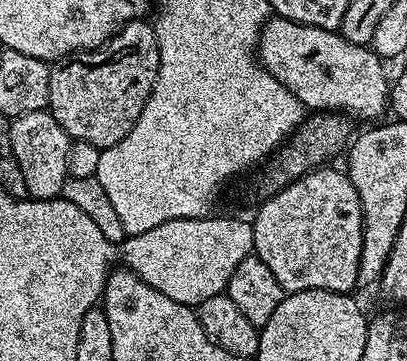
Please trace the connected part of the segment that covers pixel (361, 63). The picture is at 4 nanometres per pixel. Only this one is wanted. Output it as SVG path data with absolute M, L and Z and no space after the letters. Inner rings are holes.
M271 16L258 37L256 50L258 60L262 66L272 74L277 81L284 83L296 99L305 105L310 111L333 111L344 113L351 118L363 117L366 123L374 123L379 120L382 112L387 112L390 99L391 82L386 81L386 69L384 61L372 48L365 45L352 43L341 32L332 29L321 29L311 25L301 25L290 21L287 17Z

